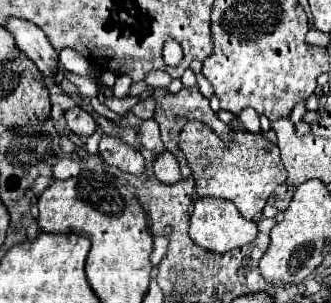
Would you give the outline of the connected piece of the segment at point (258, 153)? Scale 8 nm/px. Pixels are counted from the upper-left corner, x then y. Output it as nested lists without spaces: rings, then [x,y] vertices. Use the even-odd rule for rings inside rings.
[[[189,121],[179,133],[179,149],[183,151],[191,175],[197,183],[199,197],[223,197],[231,199],[241,215],[249,221],[257,219],[277,185],[285,183],[285,167],[279,157],[277,145],[263,139],[263,135],[255,135],[235,125],[237,137],[231,143],[221,141],[215,131],[203,121]]]

